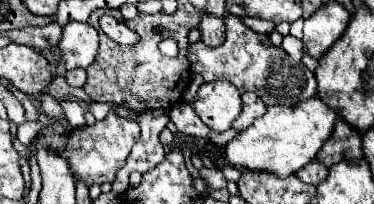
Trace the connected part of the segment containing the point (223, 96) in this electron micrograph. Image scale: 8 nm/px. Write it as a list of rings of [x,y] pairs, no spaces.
[[[227,81],[203,83],[195,95],[193,109],[197,117],[217,133],[223,133],[241,113],[239,91]]]

